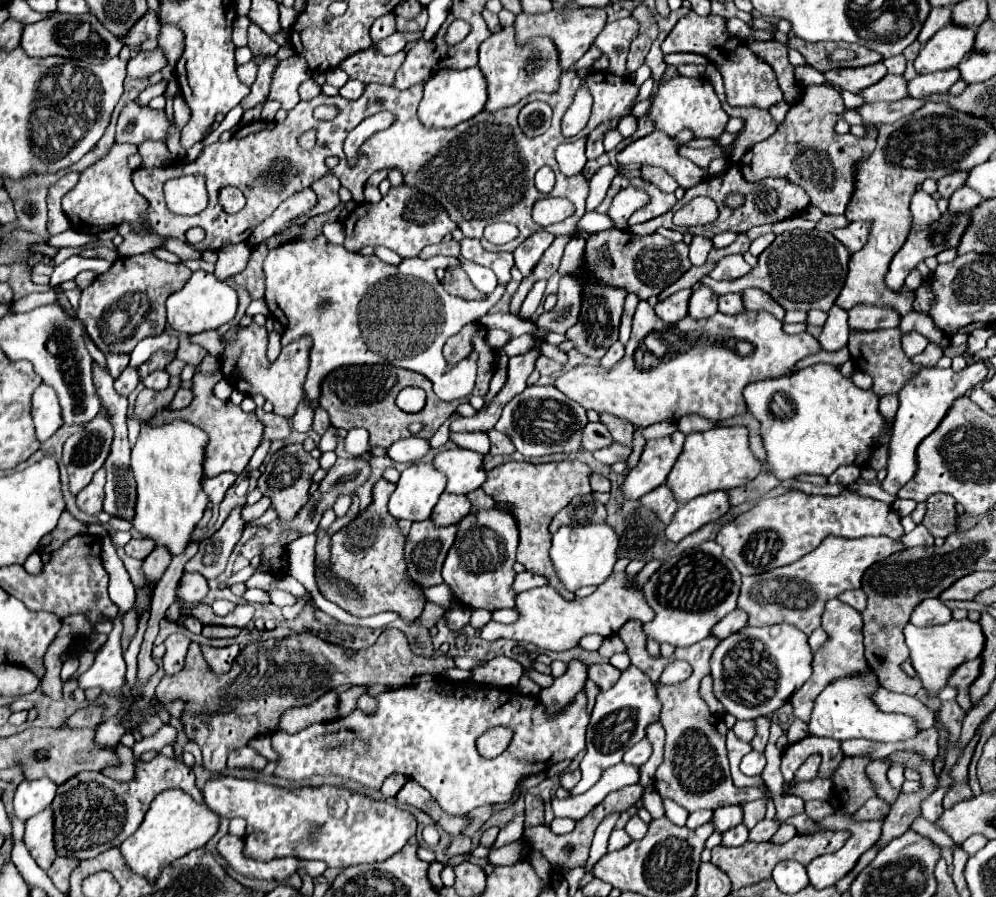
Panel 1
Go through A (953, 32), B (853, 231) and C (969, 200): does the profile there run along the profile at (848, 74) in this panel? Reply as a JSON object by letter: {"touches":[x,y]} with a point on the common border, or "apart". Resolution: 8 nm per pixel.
{"A":"apart","B":"apart","C":"apart"}

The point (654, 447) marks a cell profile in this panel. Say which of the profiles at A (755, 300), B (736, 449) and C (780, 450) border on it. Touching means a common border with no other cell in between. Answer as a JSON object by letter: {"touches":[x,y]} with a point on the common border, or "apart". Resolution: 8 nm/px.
{"A":"apart","B":{"touches":[676,458]},"C":"apart"}

